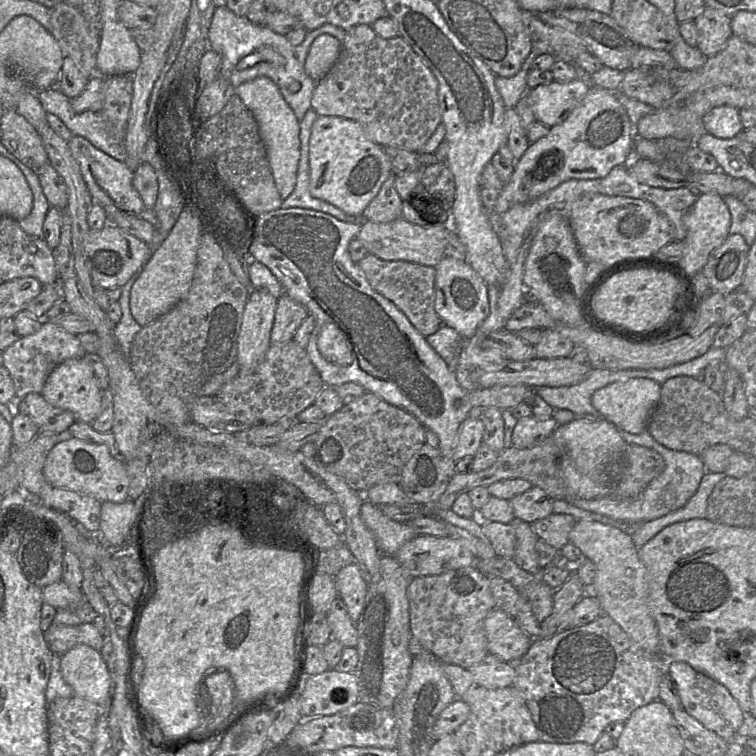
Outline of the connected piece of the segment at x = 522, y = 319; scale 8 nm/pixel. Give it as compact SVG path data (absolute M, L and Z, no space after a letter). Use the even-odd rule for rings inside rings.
M524 303L508 318L504 329L517 333L524 328L553 328L557 322L538 303Z

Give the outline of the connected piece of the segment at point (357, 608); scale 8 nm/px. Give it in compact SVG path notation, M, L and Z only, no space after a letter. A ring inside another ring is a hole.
M356 563L343 567L335 576L338 596L344 601L350 618L357 622L366 597L368 584Z

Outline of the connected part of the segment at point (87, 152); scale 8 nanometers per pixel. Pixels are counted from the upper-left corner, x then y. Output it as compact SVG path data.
M73 135L67 143L73 158L79 164L84 181L91 193L93 204L101 205L106 211L106 225L114 223L116 214L139 216L148 209L133 186L134 172L125 163L99 150L82 136Z

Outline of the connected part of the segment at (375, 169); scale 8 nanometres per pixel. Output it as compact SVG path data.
M318 116L313 123L309 140L309 166L311 195L352 216L362 216L392 169L383 147L371 141L358 122L337 116Z

